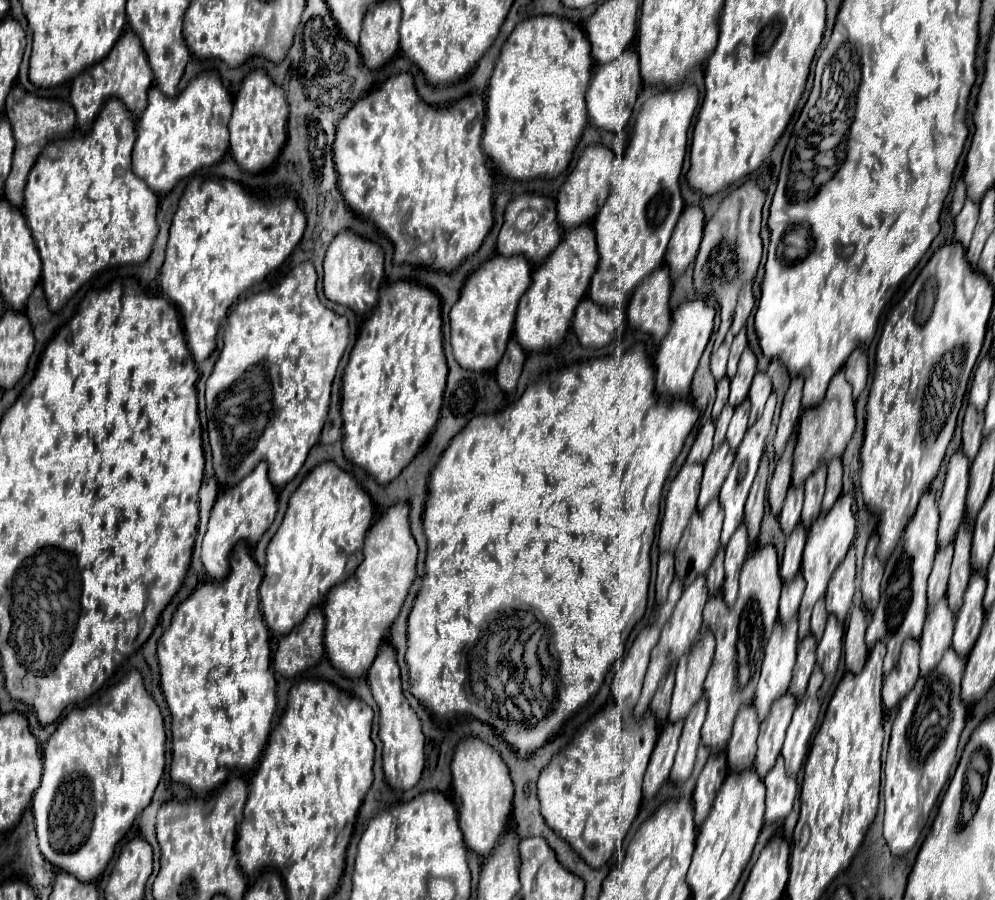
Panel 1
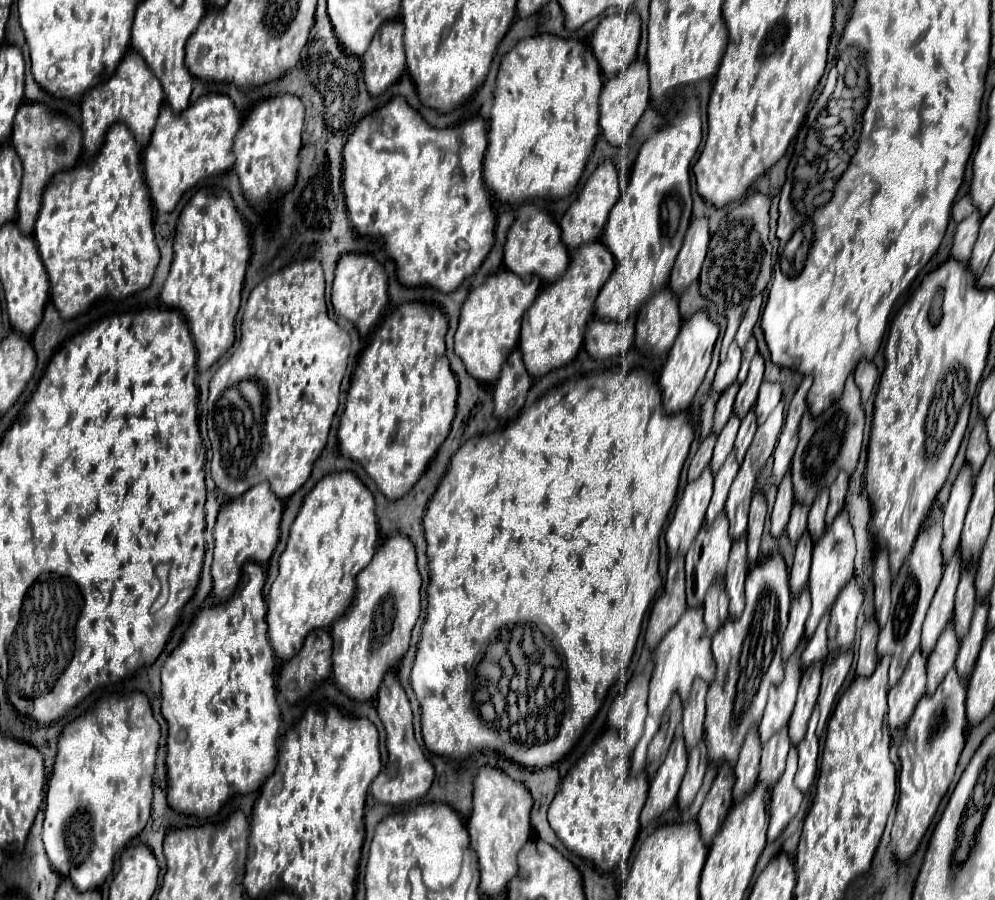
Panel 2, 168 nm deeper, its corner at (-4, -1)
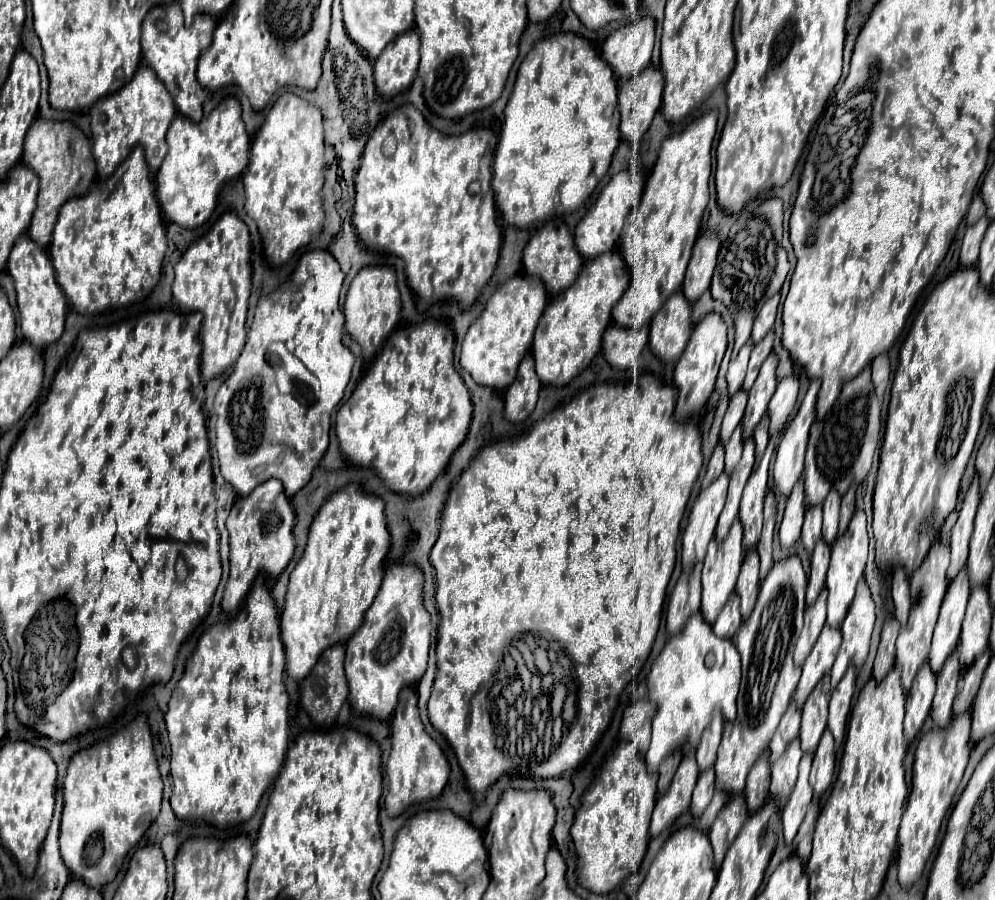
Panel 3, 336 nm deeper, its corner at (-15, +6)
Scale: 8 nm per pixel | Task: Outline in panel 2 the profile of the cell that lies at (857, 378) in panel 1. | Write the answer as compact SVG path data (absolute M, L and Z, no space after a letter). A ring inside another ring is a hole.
M862 359L854 371L854 377L856 377L856 385L858 389L862 391L862 403L868 401L874 385L876 385L876 379L878 379L878 369L872 361L868 359Z

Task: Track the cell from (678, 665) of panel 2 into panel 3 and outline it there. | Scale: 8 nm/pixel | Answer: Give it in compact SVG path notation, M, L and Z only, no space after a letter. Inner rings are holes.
M693 614L683 630L669 638L661 654L651 666L647 678L649 700L657 704L657 716L653 718L651 746L645 754L647 768L657 772L661 760L681 748L683 752L695 750L699 744L699 734L711 722L711 714L715 708L721 710L725 720L735 720L735 698L741 682L741 660L739 652L731 642L723 642L715 638L711 624L703 618L703 614ZM713 654L715 660L707 666L707 656Z

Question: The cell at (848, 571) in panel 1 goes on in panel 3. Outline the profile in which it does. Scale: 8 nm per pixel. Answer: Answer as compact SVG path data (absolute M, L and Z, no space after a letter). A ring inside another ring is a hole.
M861 578L857 584L855 602L851 602L851 610L847 612L847 618L841 626L843 644L839 648L835 664L831 668L831 686L833 688L839 684L839 680L843 678L849 664L855 664L857 668L863 666L867 652L869 652L873 624L875 624L875 604L871 600L865 578Z

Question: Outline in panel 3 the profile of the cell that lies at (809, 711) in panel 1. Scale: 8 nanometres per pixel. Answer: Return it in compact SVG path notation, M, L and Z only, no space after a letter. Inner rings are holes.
M829 730L823 732L817 752L813 756L813 768L811 768L811 786L817 796L821 796L833 782L835 772L835 752L833 752L833 736Z

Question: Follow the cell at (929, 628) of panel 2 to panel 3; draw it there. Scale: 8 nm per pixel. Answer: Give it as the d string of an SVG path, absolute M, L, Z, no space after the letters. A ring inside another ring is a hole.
M963 568L947 588L947 594L939 612L939 622L933 632L929 664L935 672L941 670L943 662L947 660L947 654L951 654L951 650L959 642L959 630L961 630L969 590L971 590L969 576L967 576L967 570Z

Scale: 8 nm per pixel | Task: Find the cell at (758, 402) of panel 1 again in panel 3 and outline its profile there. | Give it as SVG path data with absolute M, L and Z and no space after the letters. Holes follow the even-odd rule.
M787 376L787 378L783 378L783 380L777 384L777 390L775 390L775 394L773 394L771 402L769 402L769 416L771 416L769 434L775 434L775 432L779 434L779 426L783 426L783 430L785 430L787 418L789 418L789 414L791 414L795 402L797 402L797 392L799 392L799 380L797 380L797 376Z

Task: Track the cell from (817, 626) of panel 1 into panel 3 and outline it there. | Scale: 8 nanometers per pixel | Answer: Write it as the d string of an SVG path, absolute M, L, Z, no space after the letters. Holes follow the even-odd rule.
M825 626L815 648L811 650L811 654L807 656L807 660L803 664L803 674L797 684L797 692L795 692L795 702L799 708L803 706L803 702L815 688L815 684L819 682L819 676L823 676L825 672L831 670L835 654L839 650L839 642L841 642L841 630Z

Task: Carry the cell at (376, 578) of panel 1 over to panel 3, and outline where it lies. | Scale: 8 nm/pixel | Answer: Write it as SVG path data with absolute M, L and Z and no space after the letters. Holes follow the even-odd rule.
M389 564L383 574L383 584L377 598L365 612L359 630L345 642L345 676L349 682L349 702L357 712L371 714L375 718L389 718L397 706L399 690L403 686L413 686L427 668L431 616L423 604L423 570L415 564Z

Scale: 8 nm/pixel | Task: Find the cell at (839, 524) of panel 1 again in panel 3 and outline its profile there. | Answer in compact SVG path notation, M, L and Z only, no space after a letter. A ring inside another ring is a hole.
M857 510L849 522L847 532L837 538L831 546L831 562L829 562L829 570L827 570L827 582L825 588L829 590L829 602L827 602L827 626L831 628L839 628L843 618L847 616L847 610L851 606L853 594L855 594L855 586L857 580L863 576L865 570L865 562L867 562L867 530L865 530L865 512Z

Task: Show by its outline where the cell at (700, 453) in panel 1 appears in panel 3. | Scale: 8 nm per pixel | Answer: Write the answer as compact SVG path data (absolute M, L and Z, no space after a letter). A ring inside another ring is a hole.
M719 442L711 454L711 460L707 464L707 472L705 472L705 478L703 478L703 486L709 486L719 474L723 472L723 444Z

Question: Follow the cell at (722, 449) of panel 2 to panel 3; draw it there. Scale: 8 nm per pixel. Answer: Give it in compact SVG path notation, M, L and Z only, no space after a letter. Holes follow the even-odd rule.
M743 424L739 428L735 428L733 436L725 444L725 472L727 474L731 474L733 468L737 466L741 452L743 452Z

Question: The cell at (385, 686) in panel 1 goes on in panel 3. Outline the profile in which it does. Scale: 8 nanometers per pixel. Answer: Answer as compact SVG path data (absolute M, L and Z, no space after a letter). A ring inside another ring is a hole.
M405 686L401 690L399 704L391 716L391 742L393 742L393 748L385 768L385 778L389 782L389 788L385 794L385 806L389 816L397 816L415 802L439 796L449 778L447 758L437 746L437 742L425 732L425 726L417 712L417 694L411 686Z

